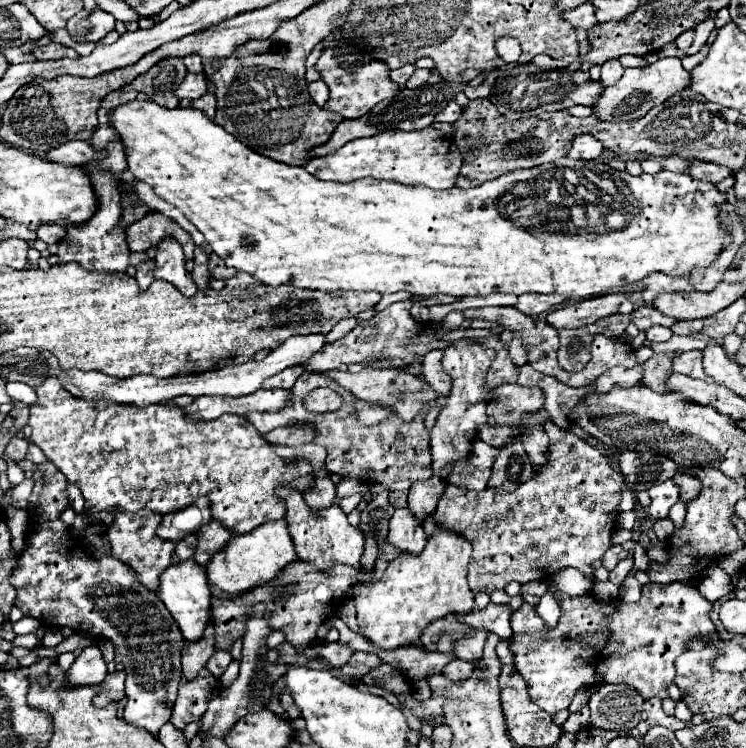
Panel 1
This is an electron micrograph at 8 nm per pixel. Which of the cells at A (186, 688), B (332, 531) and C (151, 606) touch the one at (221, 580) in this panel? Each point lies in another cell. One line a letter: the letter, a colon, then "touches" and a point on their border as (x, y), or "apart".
A: apart
B: touches (291, 537)
C: apart

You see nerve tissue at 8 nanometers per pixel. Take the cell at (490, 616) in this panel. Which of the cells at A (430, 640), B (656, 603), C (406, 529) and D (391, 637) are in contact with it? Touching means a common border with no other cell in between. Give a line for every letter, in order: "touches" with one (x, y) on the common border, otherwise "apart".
A: touches (461, 622)
B: touches (510, 624)
C: apart
D: touches (462, 613)

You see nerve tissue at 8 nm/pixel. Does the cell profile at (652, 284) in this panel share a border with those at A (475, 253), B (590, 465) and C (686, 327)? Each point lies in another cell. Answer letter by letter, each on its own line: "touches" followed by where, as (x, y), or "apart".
A: touches (665, 273)
B: apart
C: apart

